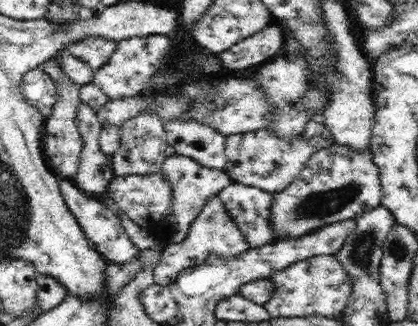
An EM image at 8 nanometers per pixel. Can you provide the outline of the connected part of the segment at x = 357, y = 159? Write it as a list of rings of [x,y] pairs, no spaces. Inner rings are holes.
[[[335,140],[329,141],[329,144],[325,144],[325,148],[317,148],[317,152],[309,156],[305,168],[301,168],[300,176],[297,176],[287,189],[277,193],[273,222],[277,233],[282,237],[301,236],[324,224],[355,219],[363,212],[380,206],[382,202],[380,174],[377,164],[372,162],[368,148],[353,148],[349,145],[338,144]]]

